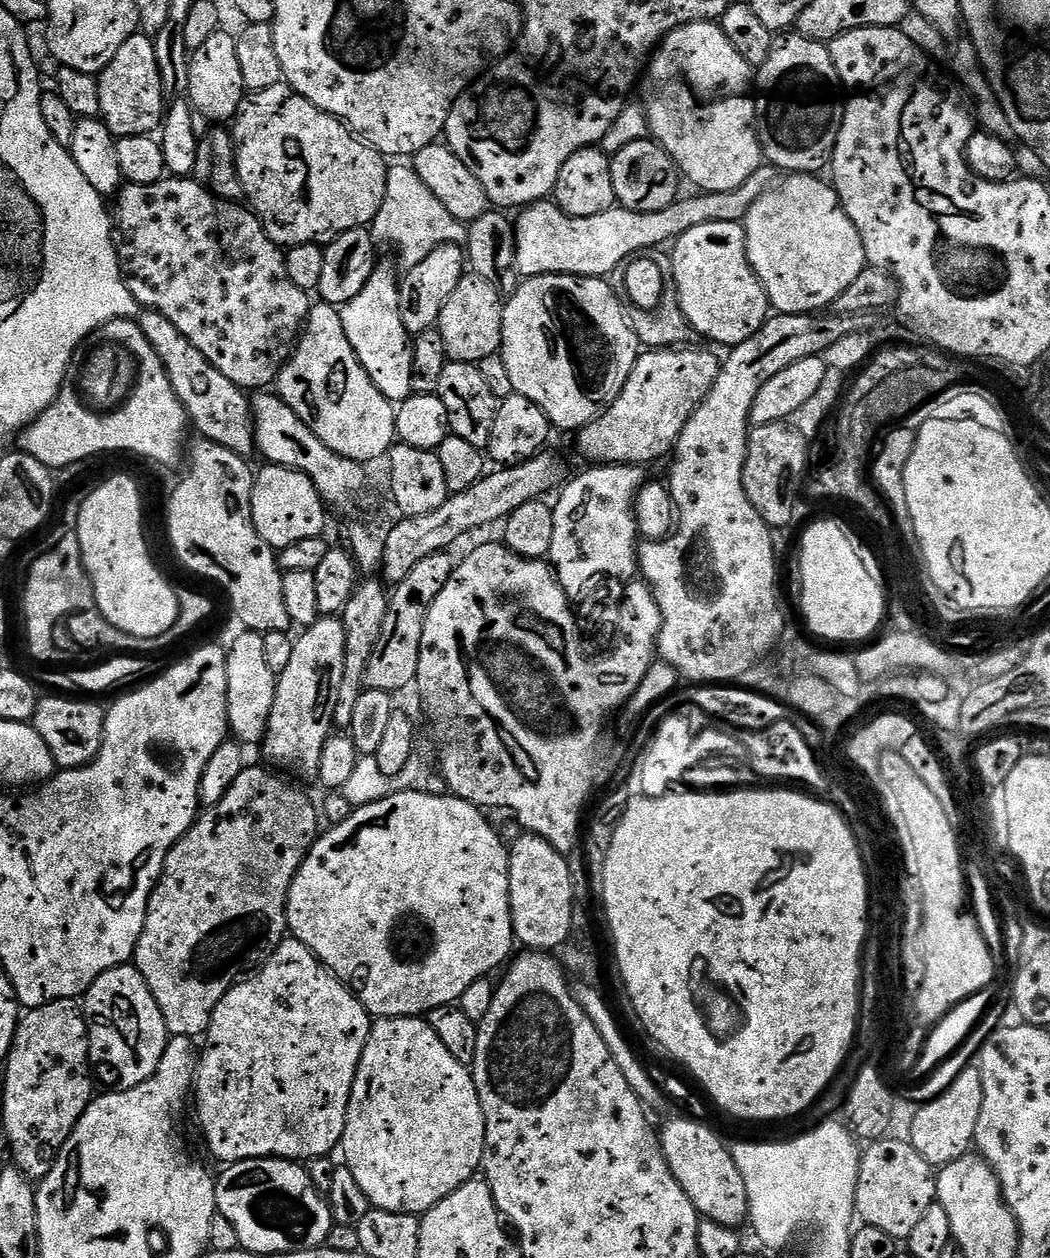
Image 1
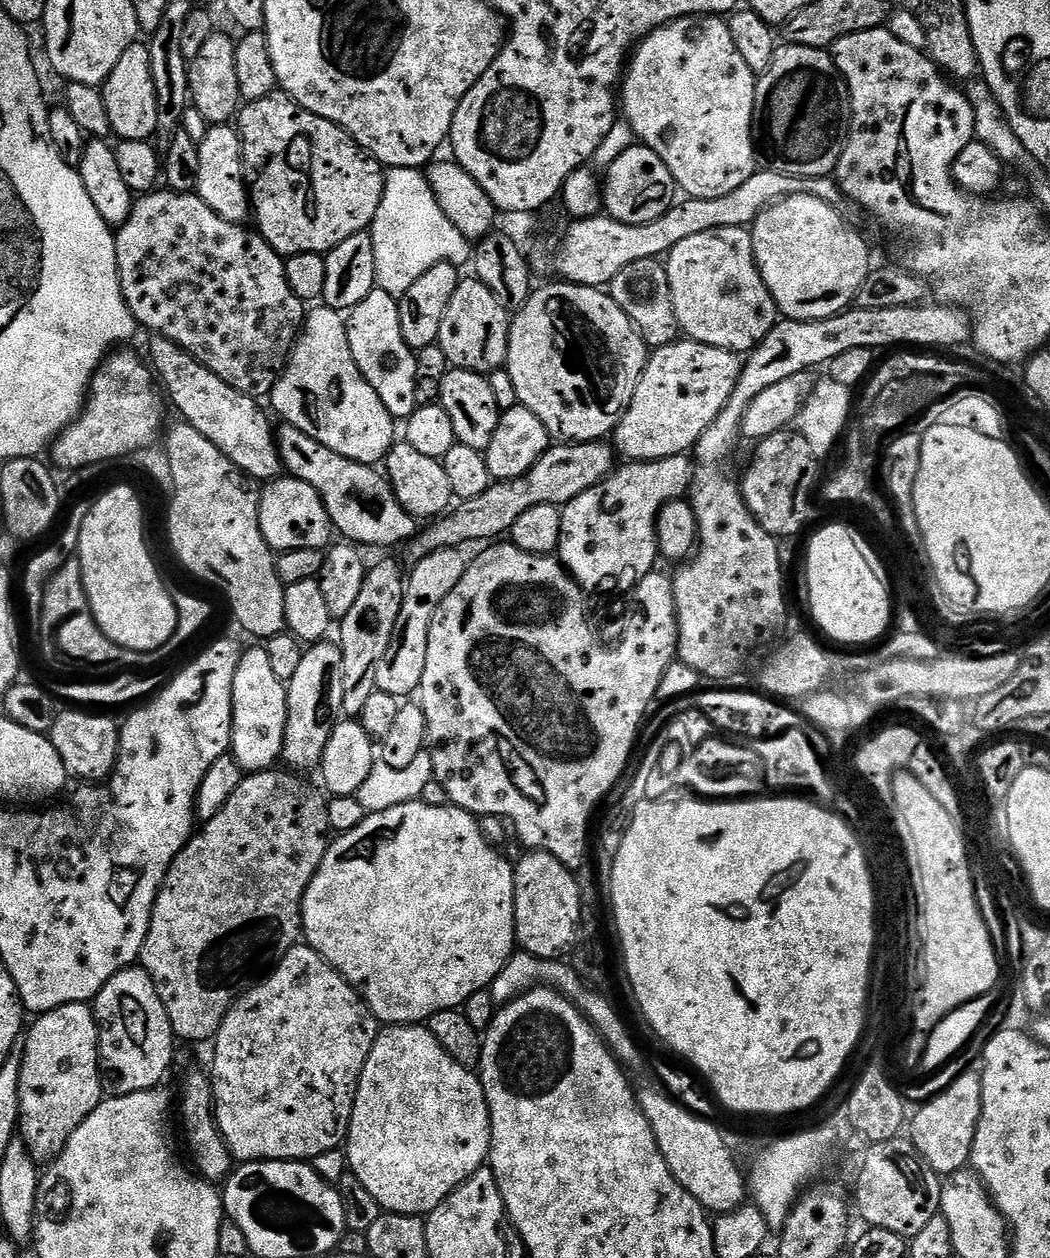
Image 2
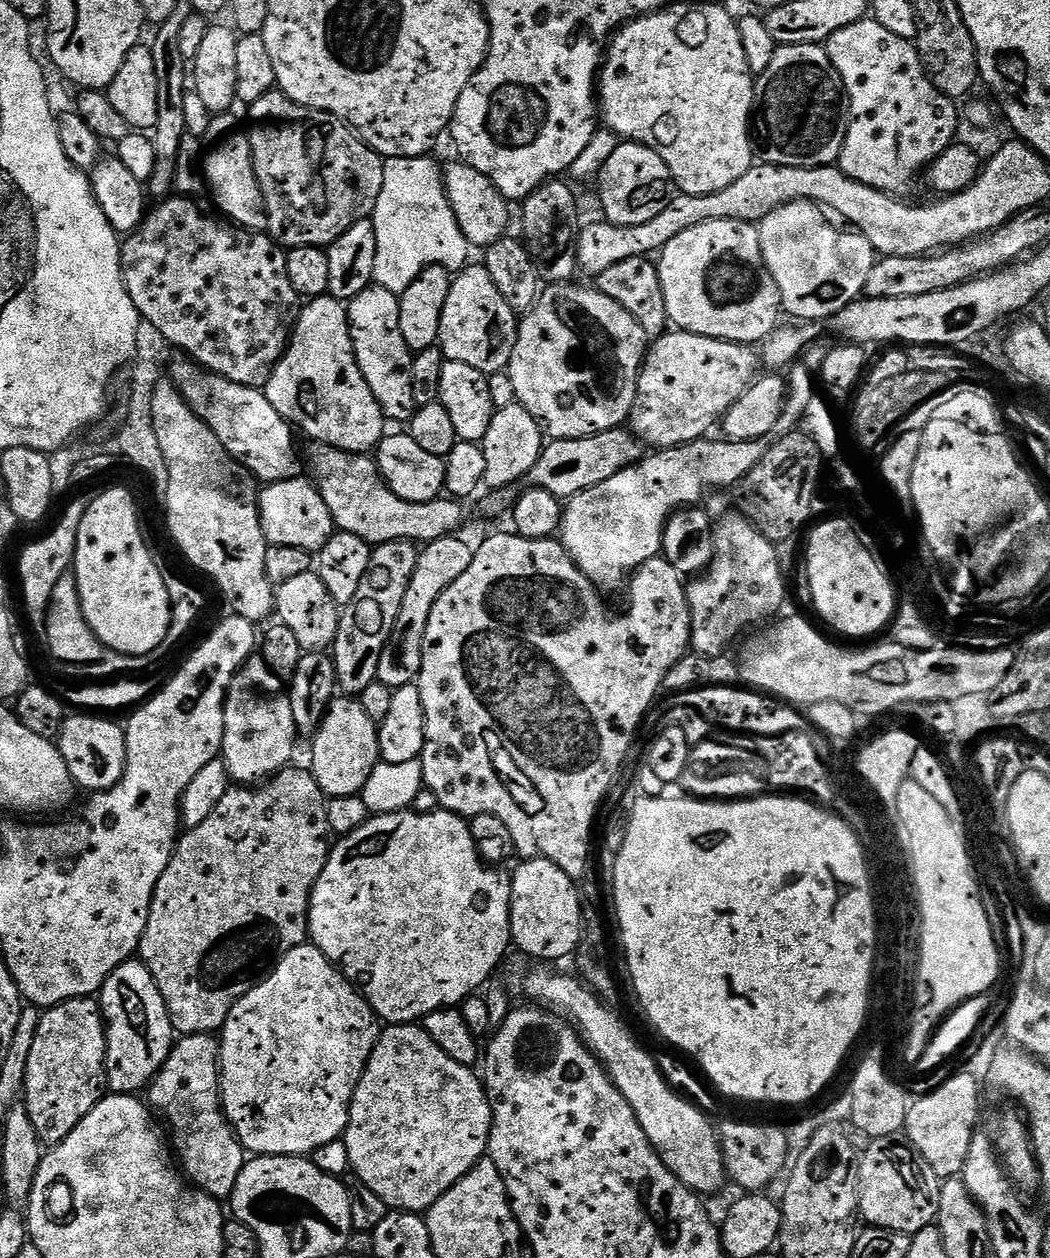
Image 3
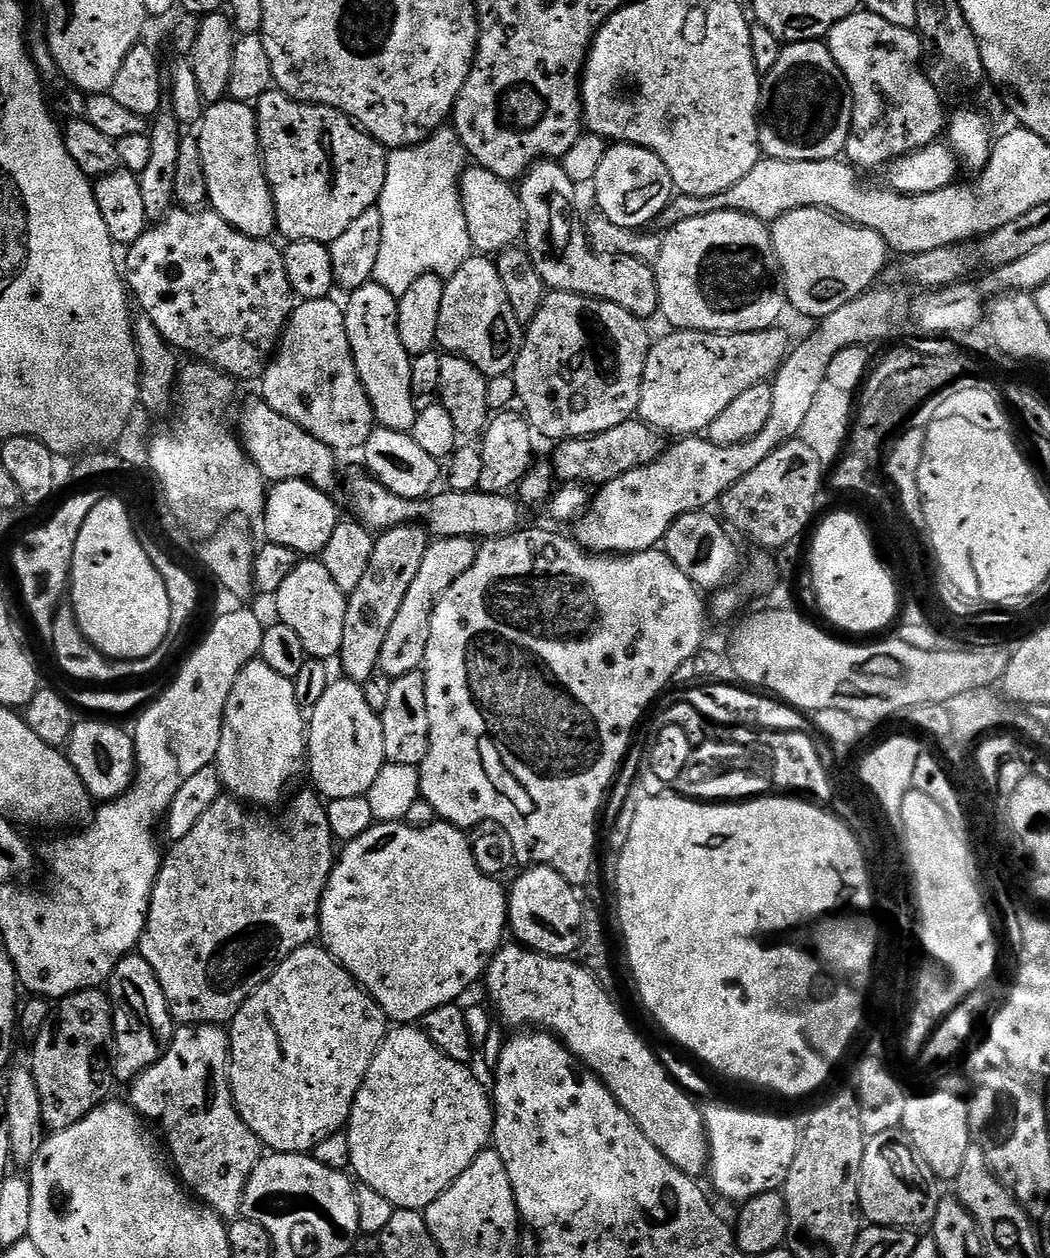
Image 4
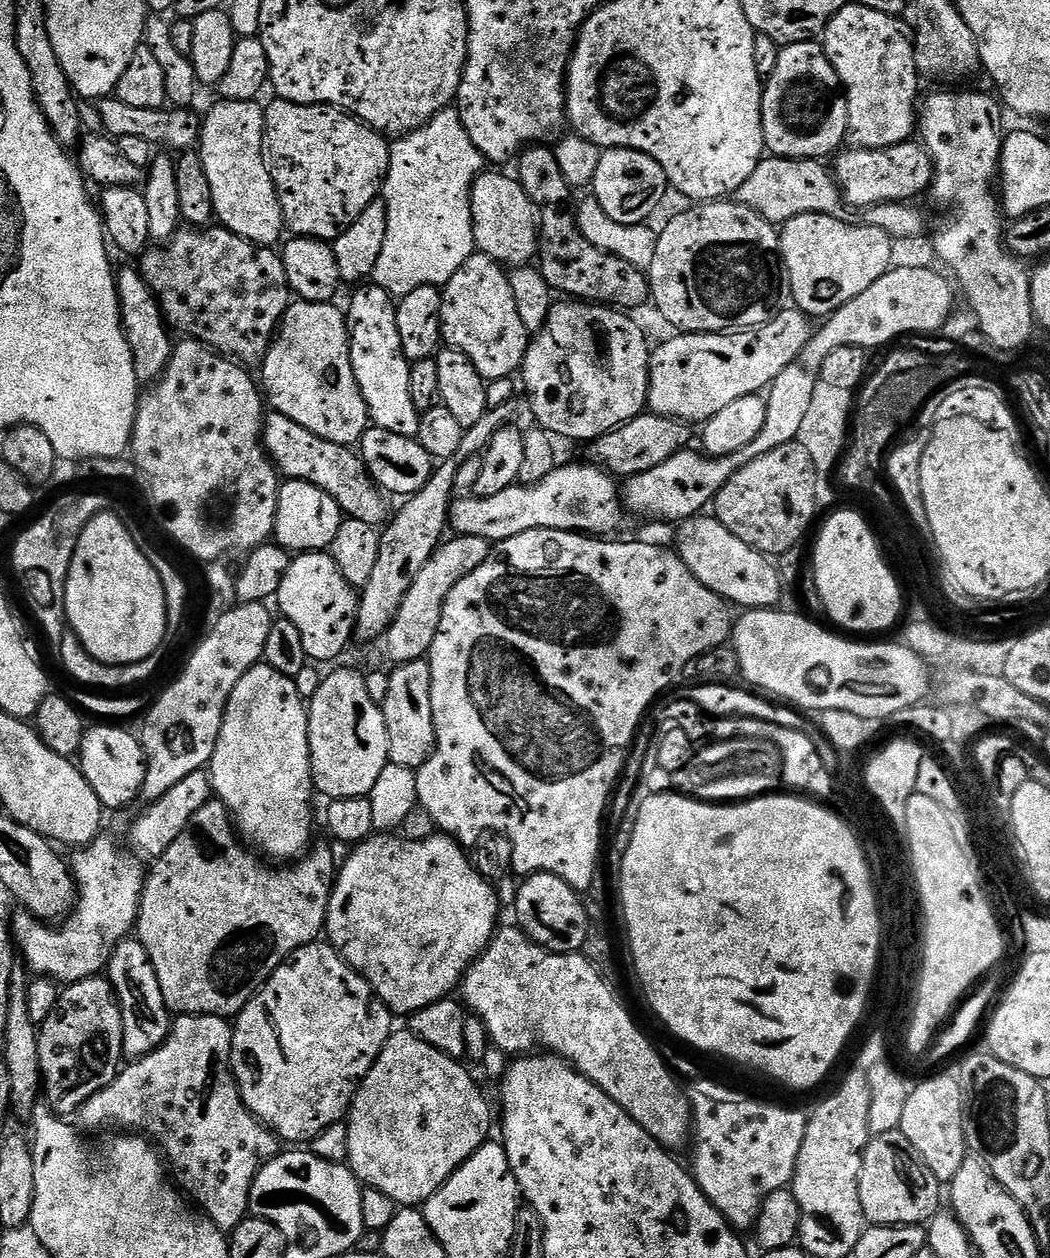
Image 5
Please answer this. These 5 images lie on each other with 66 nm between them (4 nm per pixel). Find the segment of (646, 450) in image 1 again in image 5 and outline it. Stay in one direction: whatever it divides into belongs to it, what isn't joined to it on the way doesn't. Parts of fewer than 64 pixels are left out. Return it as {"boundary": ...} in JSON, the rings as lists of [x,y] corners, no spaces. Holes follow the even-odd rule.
{"boundary":[[[792,306],[787,308],[777,312],[761,328],[734,332],[685,332],[669,341],[658,343],[657,348],[655,345],[648,361],[648,408],[658,416],[669,416],[685,422],[703,422],[738,398],[763,393],[775,382],[778,374],[786,370],[786,366],[799,361],[814,331],[813,321],[805,313]]]}

